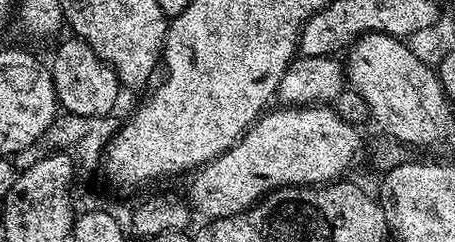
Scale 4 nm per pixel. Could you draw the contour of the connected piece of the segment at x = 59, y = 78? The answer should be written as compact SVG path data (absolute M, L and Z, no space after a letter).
M75 35L69 36L68 39L72 45L65 45L60 41L55 46L56 54L52 57L52 63L50 62L57 106L64 113L74 115L109 116L122 92L118 75L105 61L98 59L98 55L94 55L94 51L85 41Z

